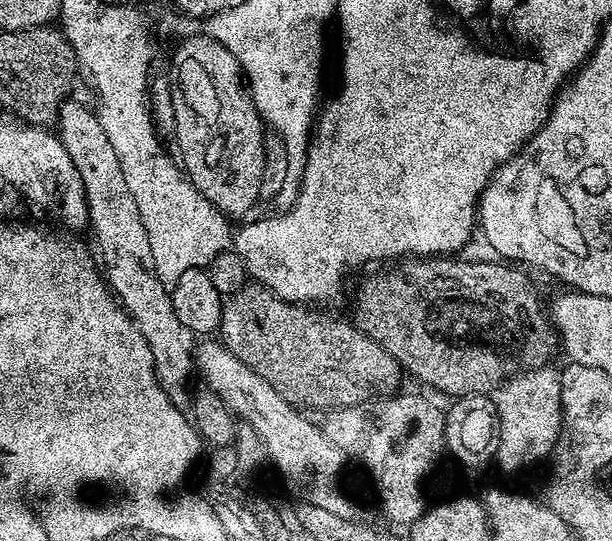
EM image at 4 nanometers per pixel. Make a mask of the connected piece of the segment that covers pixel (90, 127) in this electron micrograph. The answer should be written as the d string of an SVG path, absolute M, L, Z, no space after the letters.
M69 99L63 104L57 122L57 136L65 151L69 151L69 159L73 159L77 175L81 175L81 183L85 183L87 215L90 228L95 231L95 241L99 244L97 257L102 272L120 306L127 310L145 343L149 343L149 351L153 351L157 383L178 409L190 410L192 394L189 389L187 393L187 380L193 377L196 334L177 319L168 286L153 267L153 250L149 247L149 235L145 235L145 223L141 223L137 201L125 180L120 159L101 127L98 112L94 108L86 109L75 100Z

